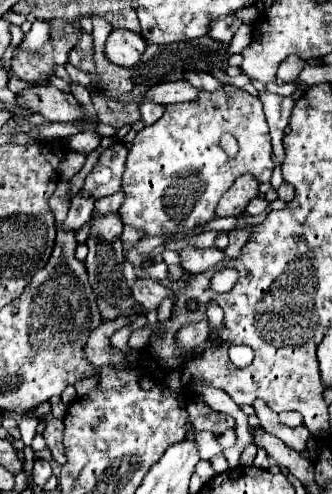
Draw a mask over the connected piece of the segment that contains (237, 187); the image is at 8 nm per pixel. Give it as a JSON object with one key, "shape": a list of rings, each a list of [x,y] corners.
{"shape":[[[240,174],[238,180],[230,186],[226,196],[222,196],[218,204],[218,216],[236,216],[242,214],[246,204],[258,196],[258,186],[260,182],[250,174]]]}

